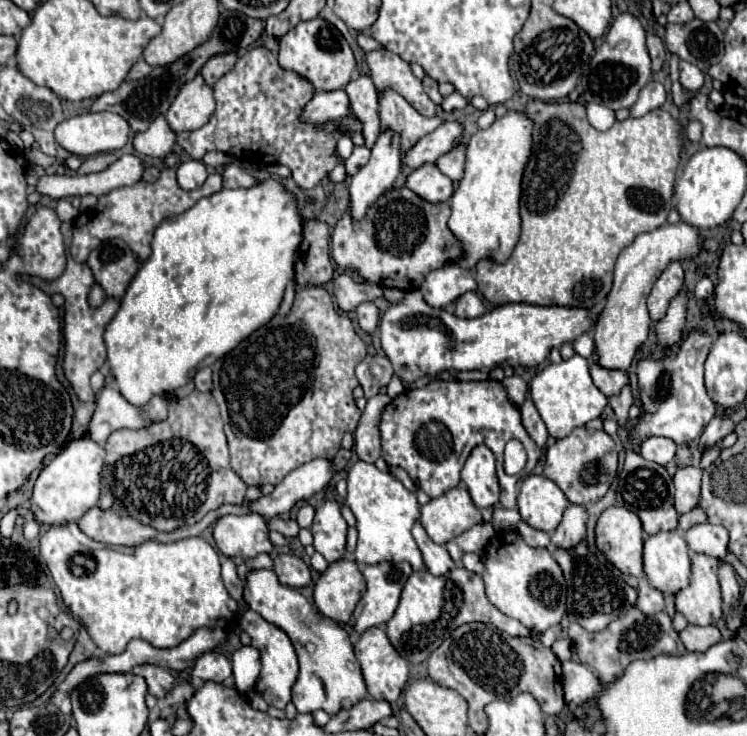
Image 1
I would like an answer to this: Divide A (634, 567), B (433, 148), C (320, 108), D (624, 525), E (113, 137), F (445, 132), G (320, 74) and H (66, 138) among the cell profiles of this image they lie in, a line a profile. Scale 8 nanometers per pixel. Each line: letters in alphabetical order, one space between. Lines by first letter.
A D
B F
C
E H
G

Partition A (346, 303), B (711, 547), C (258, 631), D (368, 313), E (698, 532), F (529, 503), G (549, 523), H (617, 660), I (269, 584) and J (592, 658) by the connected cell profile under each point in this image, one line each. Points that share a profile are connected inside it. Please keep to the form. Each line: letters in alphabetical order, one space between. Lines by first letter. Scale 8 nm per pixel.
A
B E
C
D
F G
H J
I

